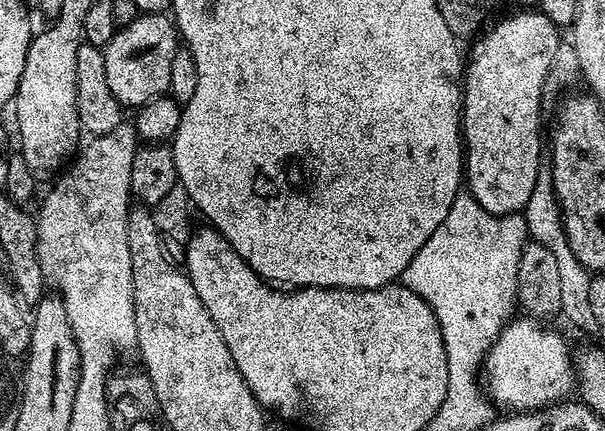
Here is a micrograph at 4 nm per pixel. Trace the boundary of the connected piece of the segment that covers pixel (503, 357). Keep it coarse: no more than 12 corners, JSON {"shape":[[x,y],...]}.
{"shape":[[514,318],[485,355],[483,388],[514,413],[575,388],[569,344]]}

